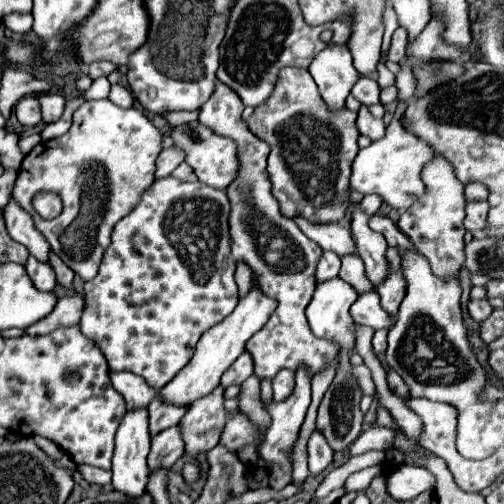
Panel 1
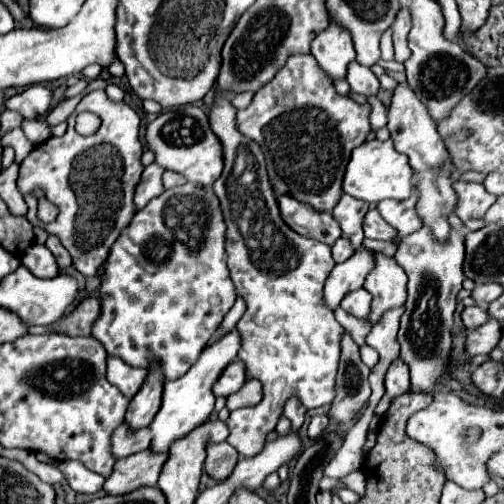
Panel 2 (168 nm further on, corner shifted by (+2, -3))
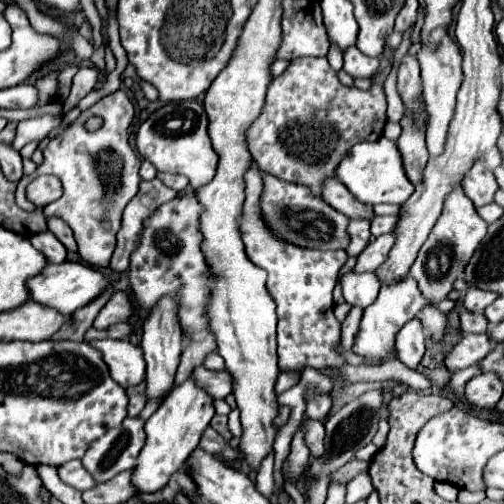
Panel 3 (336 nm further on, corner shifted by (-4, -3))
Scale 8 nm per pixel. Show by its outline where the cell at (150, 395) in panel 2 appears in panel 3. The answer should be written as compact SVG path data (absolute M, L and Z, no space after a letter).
M164 297L158 301L154 311L150 311L150 317L144 323L144 335L140 343L144 351L144 359L148 363L146 369L146 401L156 401L168 395L168 391L174 387L174 375L178 369L180 353L182 353L182 329L176 319L176 301L172 297Z

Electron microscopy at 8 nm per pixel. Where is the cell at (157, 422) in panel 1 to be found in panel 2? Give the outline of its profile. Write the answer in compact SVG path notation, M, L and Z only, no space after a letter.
M124 421L114 433L112 433L112 445L110 451L116 459L134 455L138 451L144 451L150 447L152 435L148 427L139 429L137 431L130 431L128 424Z

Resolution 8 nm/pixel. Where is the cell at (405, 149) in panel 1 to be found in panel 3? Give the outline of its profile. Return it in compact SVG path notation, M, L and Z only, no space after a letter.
M380 137L376 141L362 141L348 151L346 159L338 165L336 177L350 189L350 193L366 203L366 205L378 205L378 203L396 203L402 205L412 193L414 185L408 181L402 165L402 155L394 141Z

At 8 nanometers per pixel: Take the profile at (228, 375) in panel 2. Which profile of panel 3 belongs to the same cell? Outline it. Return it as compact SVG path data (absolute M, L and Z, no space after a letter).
M200 365L194 369L192 377L198 379L198 383L202 383L202 387L206 387L210 395L214 395L214 399L226 399L234 391L234 377L226 369L208 371Z

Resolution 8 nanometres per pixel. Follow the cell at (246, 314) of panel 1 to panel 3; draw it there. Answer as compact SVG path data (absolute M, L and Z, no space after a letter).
M188 377L184 383L176 385L172 393L162 401L158 411L146 421L146 447L138 459L138 465L132 475L132 483L138 487L140 493L154 493L162 489L172 473L176 473L190 453L198 447L198 441L208 427L210 419L214 417L214 399L198 387L198 383Z

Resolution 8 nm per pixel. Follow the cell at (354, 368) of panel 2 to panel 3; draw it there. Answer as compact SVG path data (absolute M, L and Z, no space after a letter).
M352 307L352 311L348 313L348 317L342 323L342 347L346 351L350 351L352 345L354 345L354 335L358 331L360 317L362 317L362 309L360 307Z

